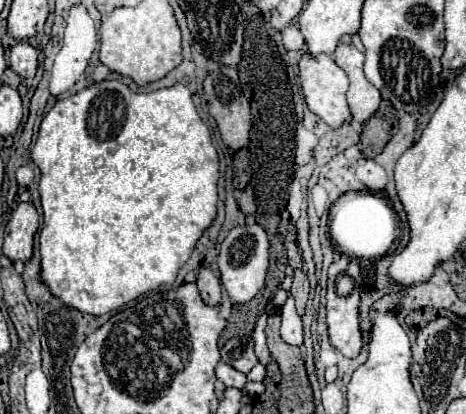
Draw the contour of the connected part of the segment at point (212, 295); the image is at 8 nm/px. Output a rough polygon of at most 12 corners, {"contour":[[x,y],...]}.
{"contour":[[200,267],[196,285],[206,303],[220,305],[220,281]]}

